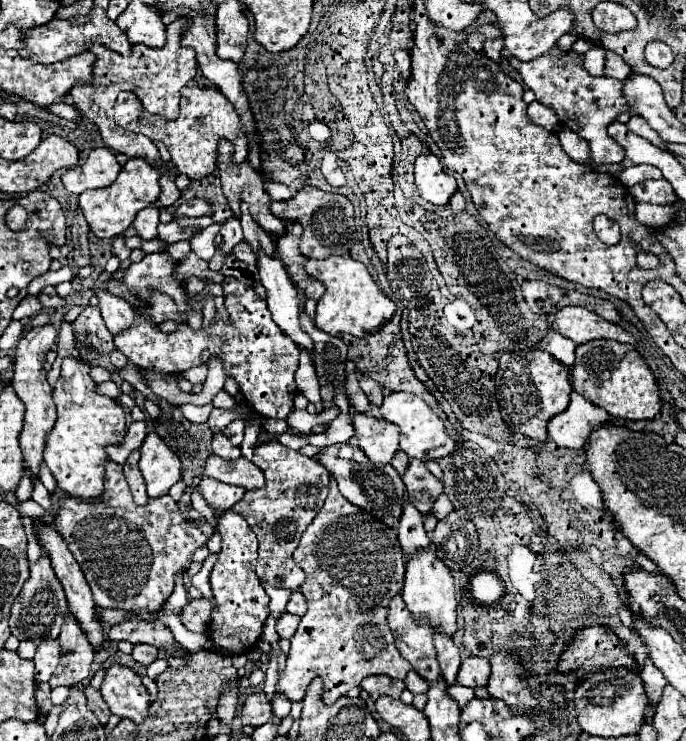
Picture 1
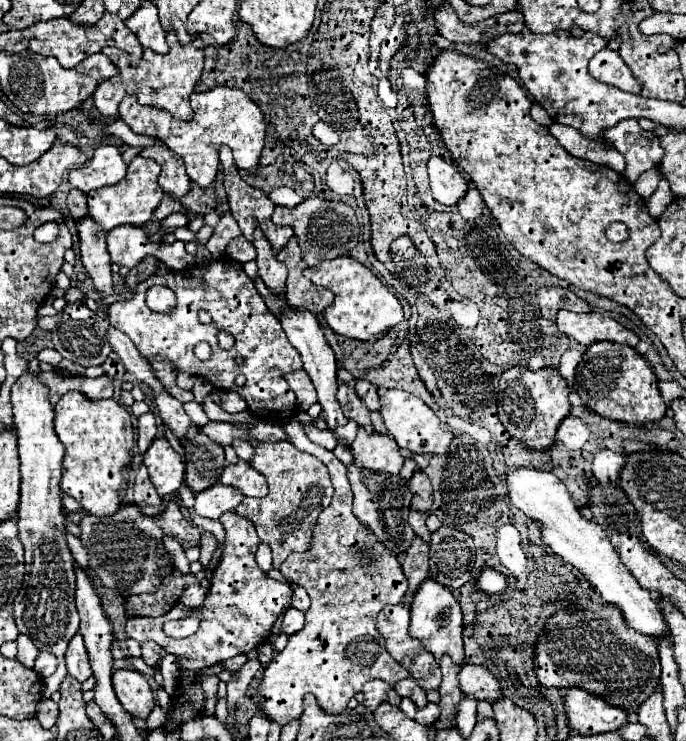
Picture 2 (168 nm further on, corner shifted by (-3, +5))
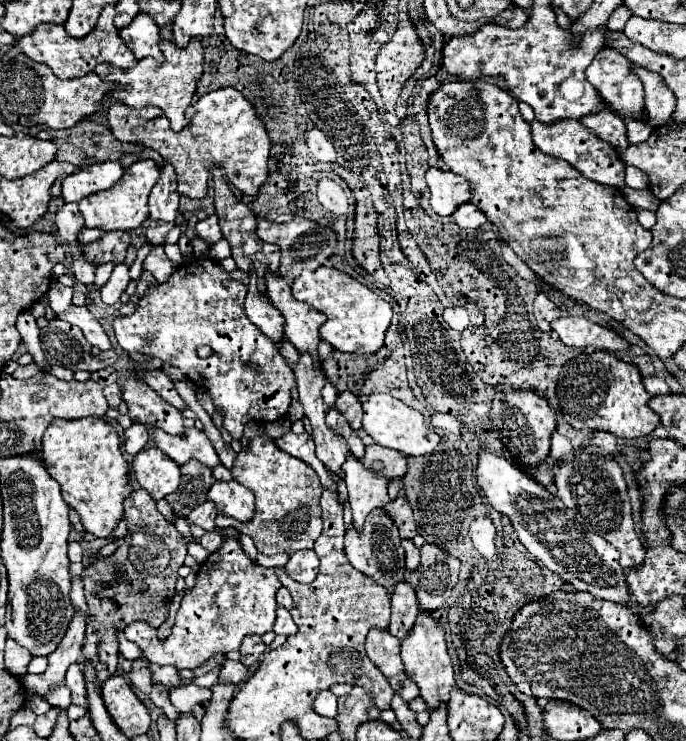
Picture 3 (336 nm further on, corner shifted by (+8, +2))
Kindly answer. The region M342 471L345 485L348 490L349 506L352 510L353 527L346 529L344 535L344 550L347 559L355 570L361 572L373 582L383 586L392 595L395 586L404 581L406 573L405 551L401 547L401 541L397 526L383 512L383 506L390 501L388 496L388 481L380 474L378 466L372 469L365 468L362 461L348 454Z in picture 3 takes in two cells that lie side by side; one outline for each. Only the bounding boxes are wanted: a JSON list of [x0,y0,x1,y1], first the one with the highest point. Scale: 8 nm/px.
[[342,454,388,531],[344,508,406,595]]

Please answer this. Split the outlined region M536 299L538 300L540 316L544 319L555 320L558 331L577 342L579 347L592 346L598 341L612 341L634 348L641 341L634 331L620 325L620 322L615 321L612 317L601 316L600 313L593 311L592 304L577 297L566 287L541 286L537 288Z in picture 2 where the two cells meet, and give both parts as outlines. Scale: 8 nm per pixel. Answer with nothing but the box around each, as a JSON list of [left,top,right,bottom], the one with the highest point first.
[[536,287,593,320],[555,309,641,348]]

